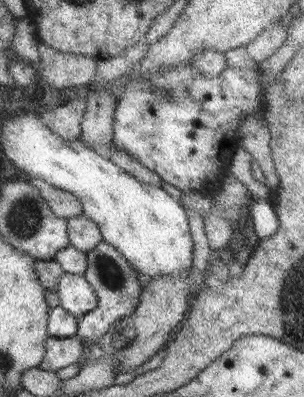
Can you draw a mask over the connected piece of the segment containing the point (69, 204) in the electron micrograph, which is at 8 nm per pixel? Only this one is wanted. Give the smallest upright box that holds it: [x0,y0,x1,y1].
[28,180,82,220]

